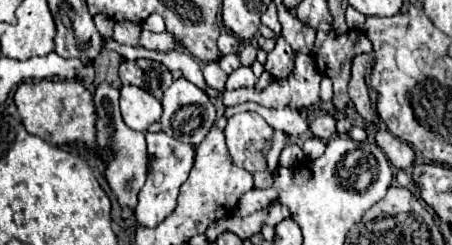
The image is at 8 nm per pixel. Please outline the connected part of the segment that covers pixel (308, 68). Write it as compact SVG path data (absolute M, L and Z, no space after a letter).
M296 54L296 66L292 70L292 74L288 78L274 79L274 81L262 92L256 92L254 88L238 88L238 90L232 90L232 92L224 92L224 98L222 102L226 106L236 106L236 104L242 104L242 102L258 102L260 106L266 106L266 108L284 108L284 106L290 106L294 110L308 110L316 104L320 104L320 72L316 70L316 64L314 64L314 58L308 56L308 54Z

